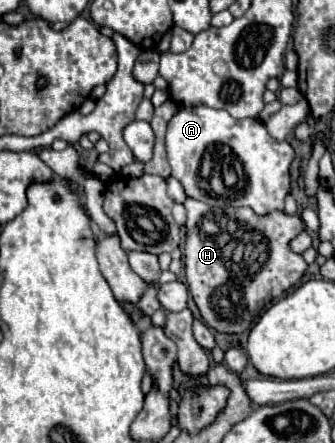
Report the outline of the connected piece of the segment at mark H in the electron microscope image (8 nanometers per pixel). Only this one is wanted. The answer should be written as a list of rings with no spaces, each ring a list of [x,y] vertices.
[[[186,198],[184,208],[186,208],[186,224],[184,224],[186,282],[206,326],[226,334],[240,334],[248,330],[264,308],[270,308],[274,300],[282,298],[304,276],[308,268],[306,260],[300,254],[290,250],[290,240],[304,230],[304,222],[300,214],[290,216],[286,212],[274,210],[270,214],[260,216],[260,214],[254,214],[254,210],[250,210],[248,206],[212,208],[212,206],[206,206],[206,202],[200,202],[194,198]]]

